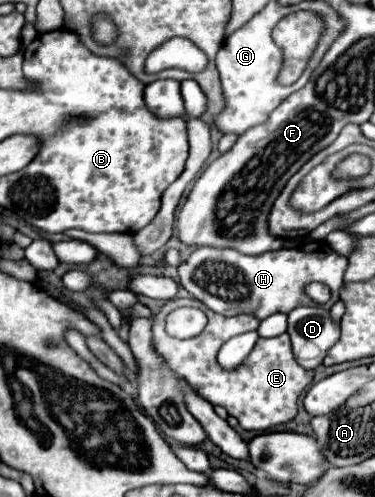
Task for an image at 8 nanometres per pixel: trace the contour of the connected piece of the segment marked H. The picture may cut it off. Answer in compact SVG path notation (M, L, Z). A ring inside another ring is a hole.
M322 241L306 243L300 249L264 253L262 257L246 257L242 253L234 253L234 249L196 249L178 267L178 273L180 285L208 309L226 317L232 317L234 313L252 313L258 319L266 319L272 313L290 313L298 305L312 305L302 289L314 279L328 285L332 291L330 303L336 301L340 297L346 265L348 259L338 255L326 241Z

